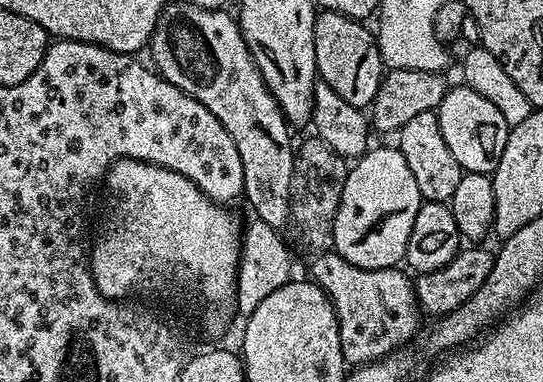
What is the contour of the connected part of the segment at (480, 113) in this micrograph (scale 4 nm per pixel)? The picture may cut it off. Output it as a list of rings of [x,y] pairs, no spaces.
[[[460,85],[448,88],[435,112],[445,145],[449,147],[459,167],[464,172],[494,174],[497,161],[501,161],[501,153],[505,153],[505,141],[509,130],[505,117],[501,117],[501,109],[497,109],[497,105],[493,105],[471,87]]]

